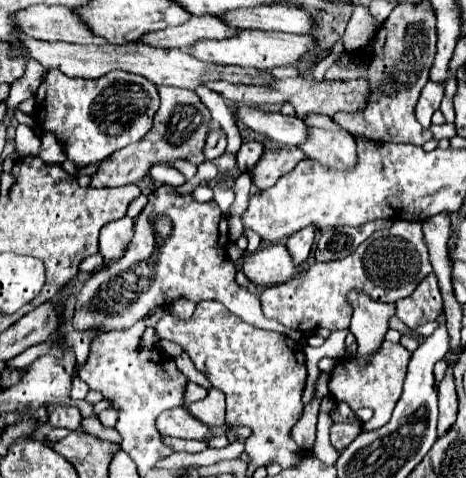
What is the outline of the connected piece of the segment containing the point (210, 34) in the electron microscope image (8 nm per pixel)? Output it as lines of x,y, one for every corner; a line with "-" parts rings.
190,17
184,25
172,27
172,29
162,29
158,33
148,33
140,37
140,41
156,41
158,47
178,47
186,49
198,41
204,39
228,39
236,37
240,33
238,27
228,25
220,17

